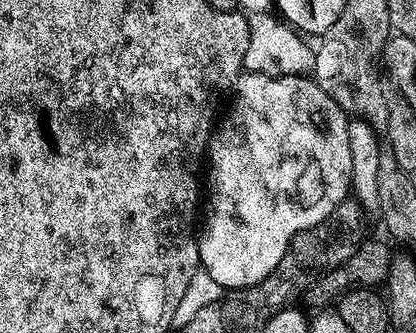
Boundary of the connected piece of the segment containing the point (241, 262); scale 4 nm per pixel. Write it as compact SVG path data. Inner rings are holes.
M242 71L241 75L237 77L236 92L237 97L233 100L233 109L226 114L222 124L220 121L216 125L207 149L209 217L205 220L205 233L202 231L197 241L201 255L201 268L211 274L224 290L240 290L263 282L263 278L267 278L275 270L275 266L279 266L291 238L295 238L295 234L327 219L351 192L351 145L347 142L347 126L350 117L346 116L342 108L317 85L316 80L305 74L300 76L264 76L258 72Z

